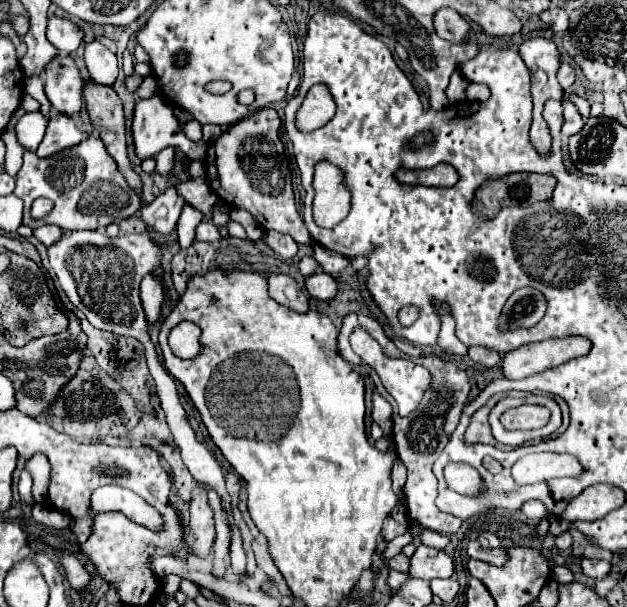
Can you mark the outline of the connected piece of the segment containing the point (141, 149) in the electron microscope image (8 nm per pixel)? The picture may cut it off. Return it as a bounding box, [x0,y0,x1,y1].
[132,96,206,160]

